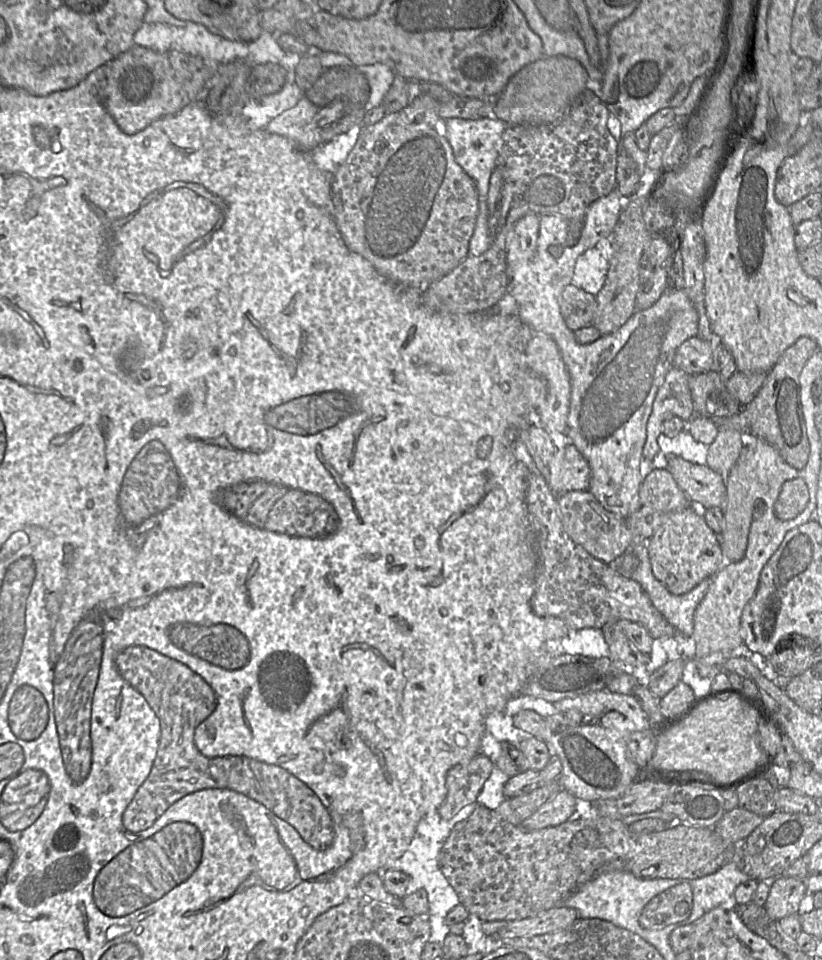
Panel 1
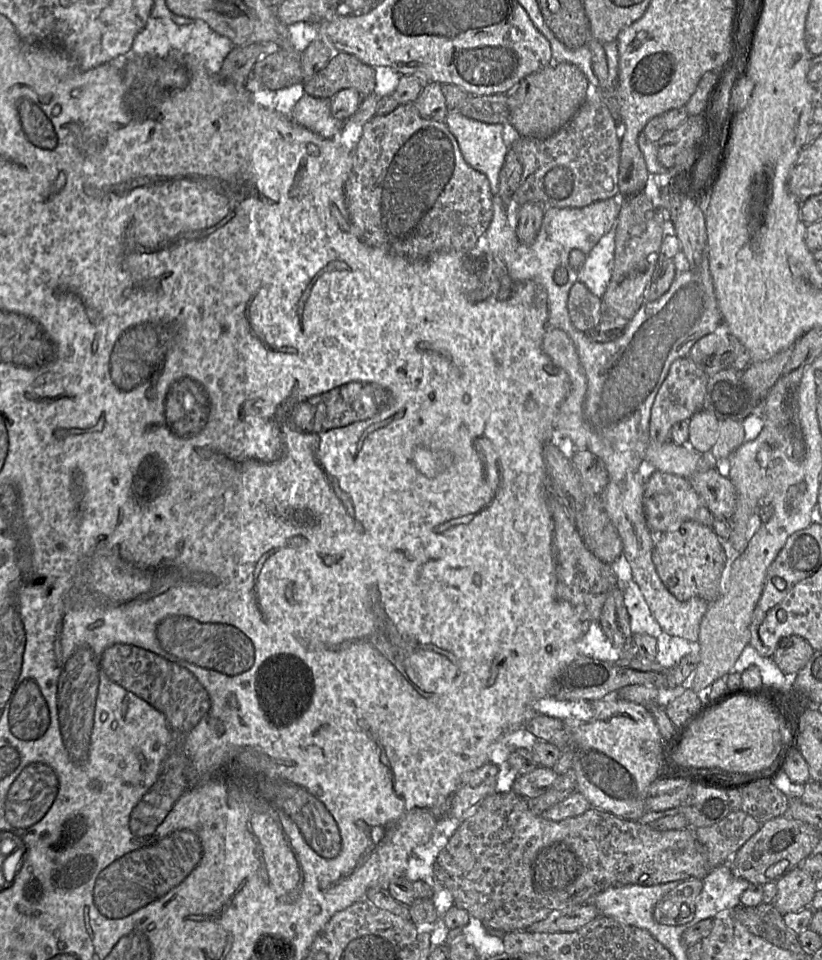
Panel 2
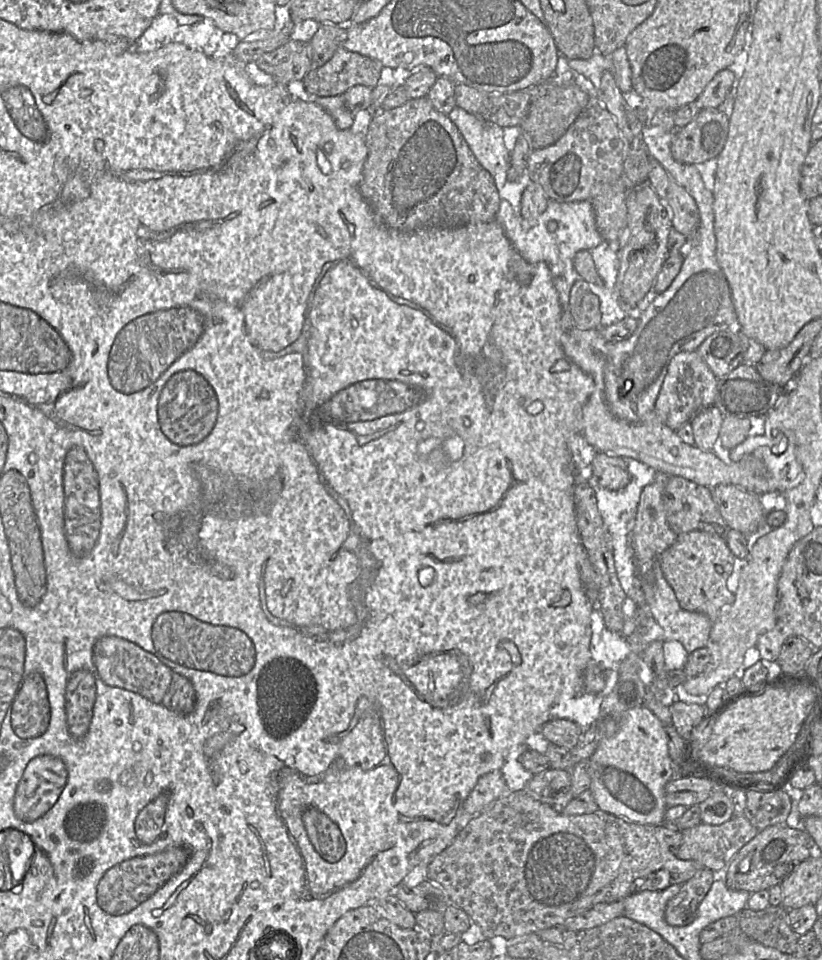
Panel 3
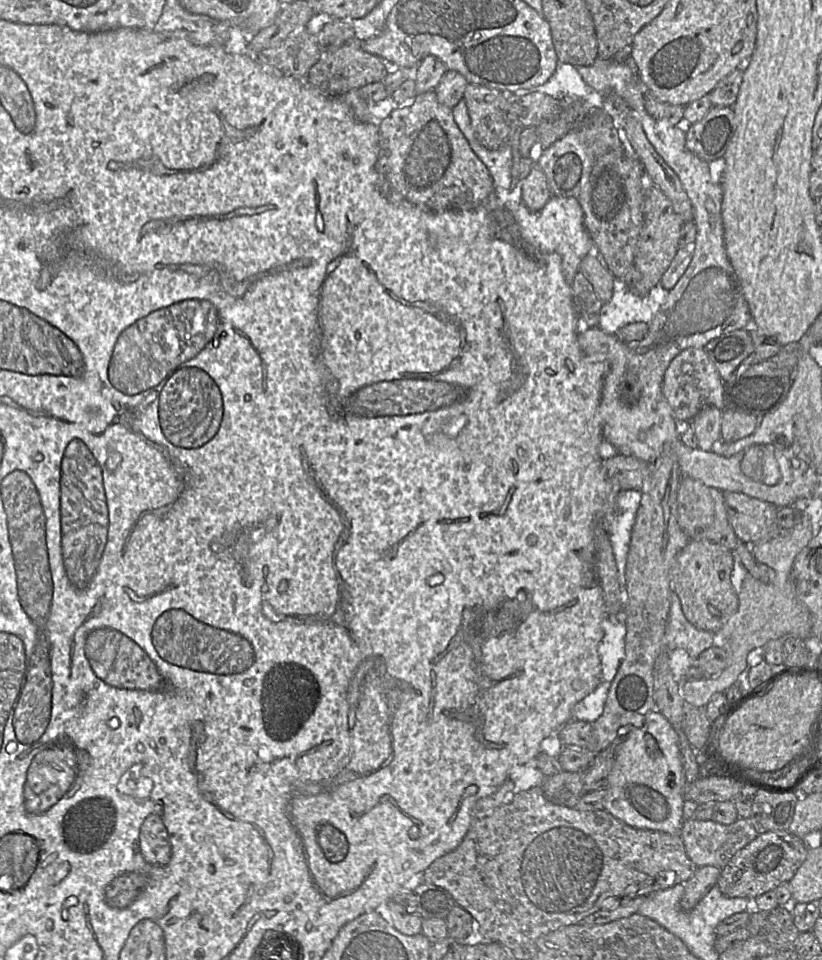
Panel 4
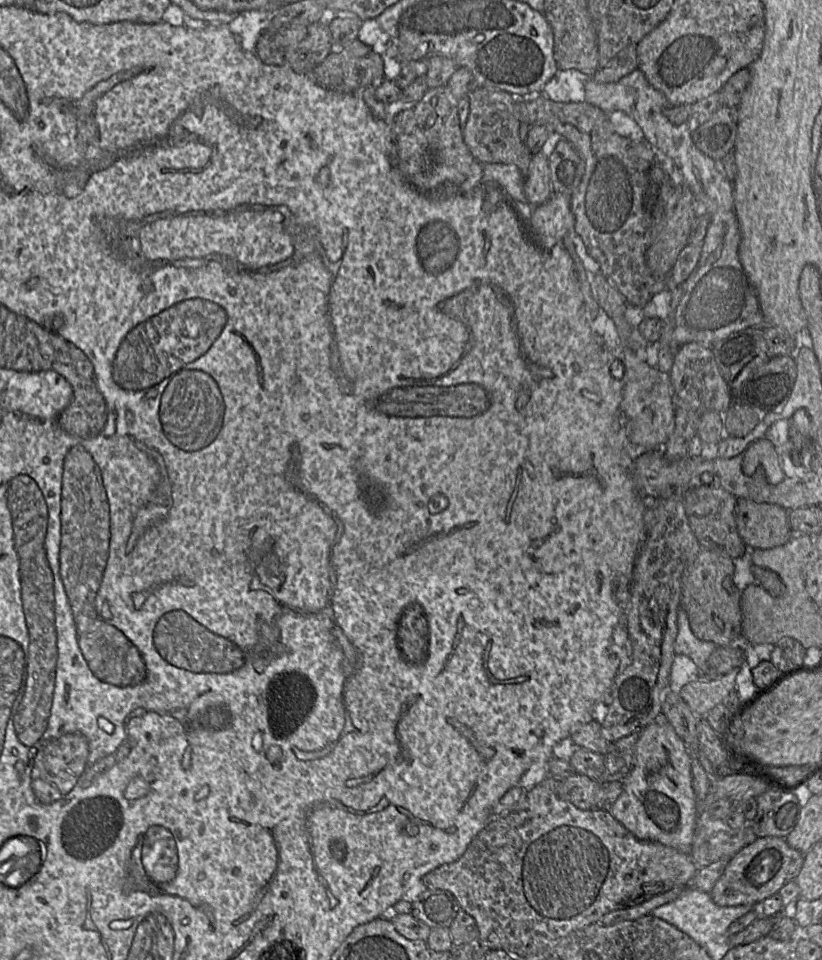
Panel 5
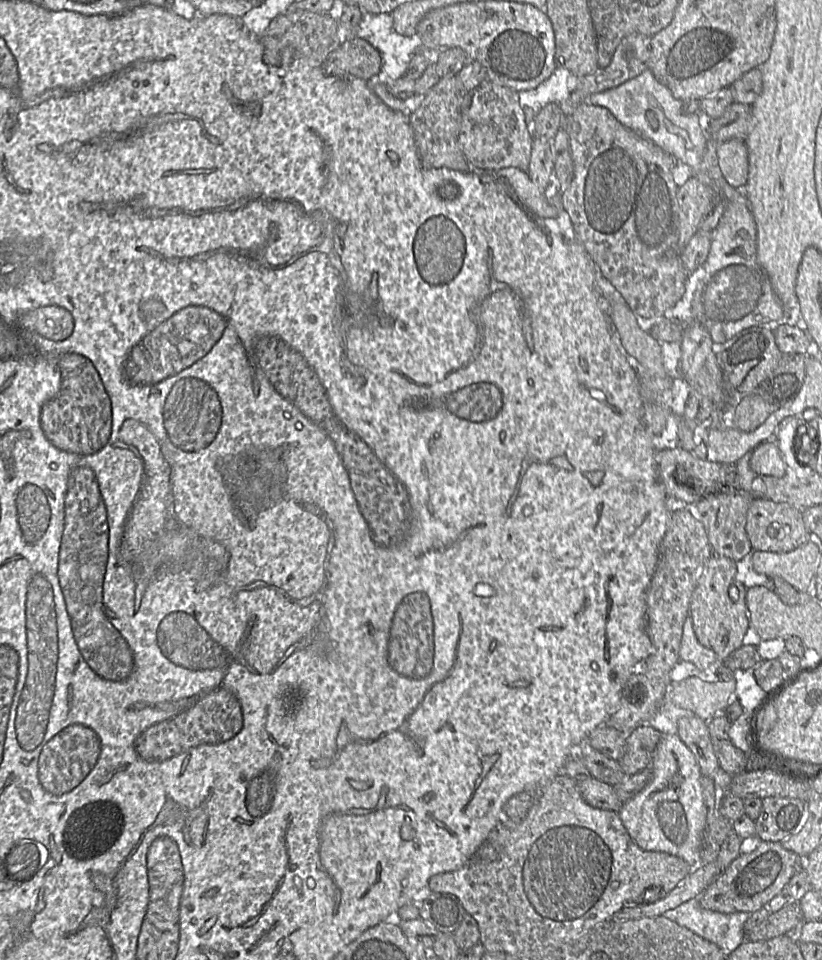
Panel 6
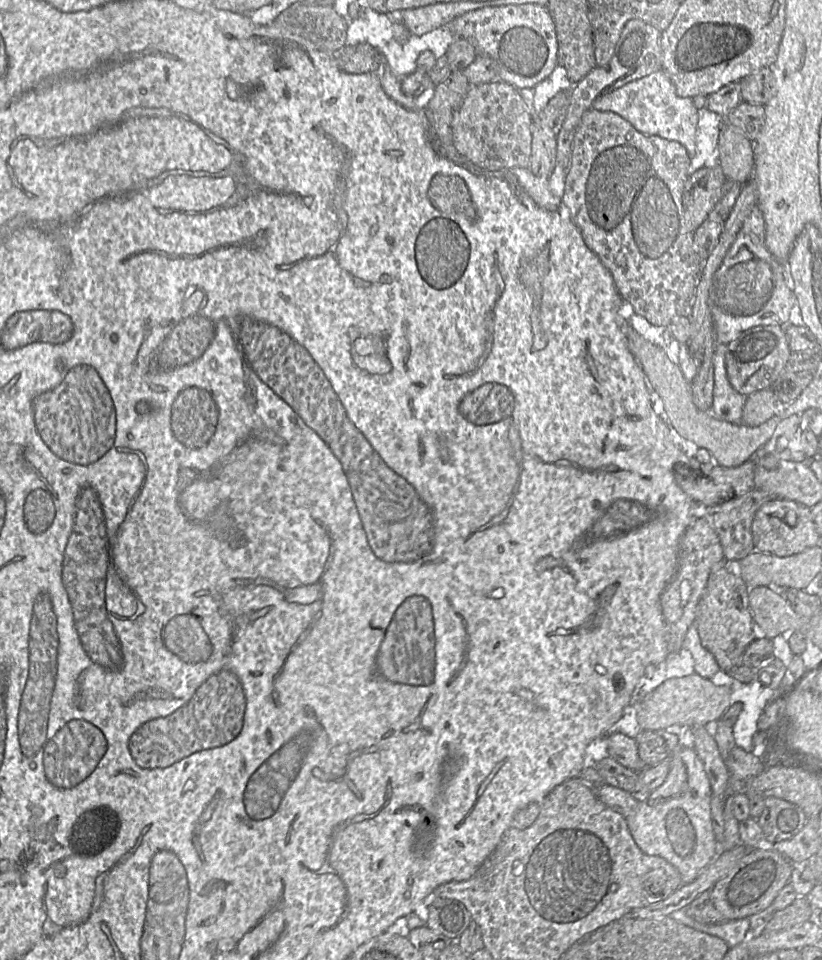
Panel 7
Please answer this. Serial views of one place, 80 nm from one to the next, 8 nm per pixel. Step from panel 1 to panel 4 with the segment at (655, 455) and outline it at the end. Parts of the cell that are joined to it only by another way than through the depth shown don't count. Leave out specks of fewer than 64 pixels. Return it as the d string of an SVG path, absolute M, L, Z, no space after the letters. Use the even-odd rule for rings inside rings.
M688 348L680 352L671 361L662 382L662 394L680 424L691 424L692 419L706 407L724 410L723 392L724 381L703 348Z

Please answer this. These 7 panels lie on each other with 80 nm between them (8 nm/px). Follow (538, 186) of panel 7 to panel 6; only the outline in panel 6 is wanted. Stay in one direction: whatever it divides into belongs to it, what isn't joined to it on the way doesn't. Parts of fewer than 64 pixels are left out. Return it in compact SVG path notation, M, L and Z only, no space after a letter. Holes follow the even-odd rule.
M506 167L494 173L507 179L519 200L533 215L541 218L557 217L557 209L548 202L544 191L532 182L526 171Z

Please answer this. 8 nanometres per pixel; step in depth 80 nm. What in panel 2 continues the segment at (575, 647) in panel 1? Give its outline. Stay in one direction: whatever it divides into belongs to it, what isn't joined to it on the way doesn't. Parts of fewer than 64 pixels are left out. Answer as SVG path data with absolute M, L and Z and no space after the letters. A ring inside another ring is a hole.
M599 621L586 625L583 636L577 642L580 655L600 661L614 662L625 659L622 652L616 648L603 632Z

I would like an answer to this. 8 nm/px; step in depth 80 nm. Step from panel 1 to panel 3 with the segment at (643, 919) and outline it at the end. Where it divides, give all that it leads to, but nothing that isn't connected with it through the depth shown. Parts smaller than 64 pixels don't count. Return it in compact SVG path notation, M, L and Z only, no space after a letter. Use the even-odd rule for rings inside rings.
M702 868L683 883L680 891L667 902L664 914L666 922L672 926L690 924L713 882L714 871Z

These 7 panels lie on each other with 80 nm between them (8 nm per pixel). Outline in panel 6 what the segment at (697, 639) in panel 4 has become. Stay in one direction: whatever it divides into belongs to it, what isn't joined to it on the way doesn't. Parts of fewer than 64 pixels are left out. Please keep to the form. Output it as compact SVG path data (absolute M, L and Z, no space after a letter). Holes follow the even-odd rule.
M688 616L683 624L679 659L691 662L700 671L704 671L720 662L713 650L702 646L697 640L691 616Z

